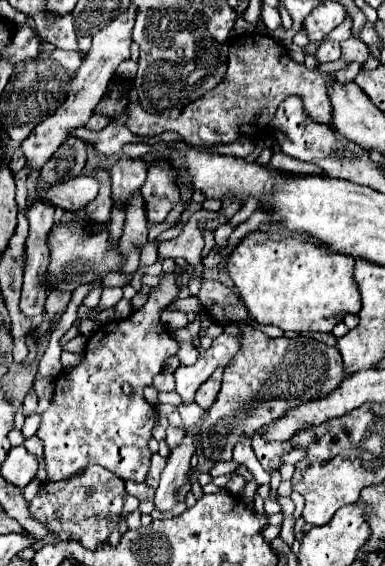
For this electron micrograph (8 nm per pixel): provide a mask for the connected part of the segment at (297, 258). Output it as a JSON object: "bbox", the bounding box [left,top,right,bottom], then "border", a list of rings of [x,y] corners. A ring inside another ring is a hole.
{"bbox":[228,232,362,332],"border":[[[266,232],[246,236],[228,260],[228,272],[240,292],[250,316],[258,324],[272,324],[284,332],[330,332],[346,314],[358,314],[362,308],[360,290],[354,280],[354,256],[330,252],[324,246],[304,242],[300,238],[284,238]]]}

